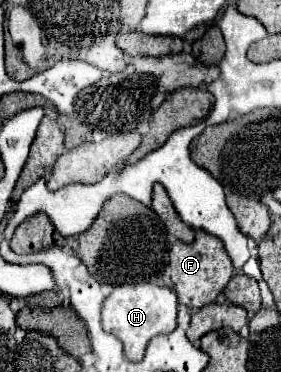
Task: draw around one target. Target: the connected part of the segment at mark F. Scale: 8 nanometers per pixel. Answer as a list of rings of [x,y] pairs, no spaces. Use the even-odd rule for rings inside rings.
[[[196,231],[194,243],[176,241],[170,249],[170,263],[164,269],[164,285],[176,291],[178,301],[190,309],[200,309],[208,303],[214,303],[218,293],[226,287],[234,273],[234,265],[220,239],[206,231]],[[228,277],[228,279],[224,279]]]

